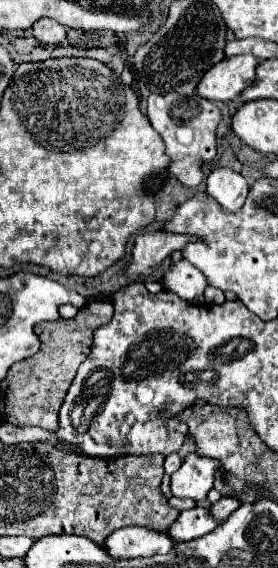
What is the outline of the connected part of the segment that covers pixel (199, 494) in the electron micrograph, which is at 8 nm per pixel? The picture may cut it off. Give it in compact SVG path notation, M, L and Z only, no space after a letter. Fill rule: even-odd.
M191 452L181 468L171 476L171 492L179 498L203 500L207 492L213 488L215 474L221 470L221 462L209 456L199 456Z

